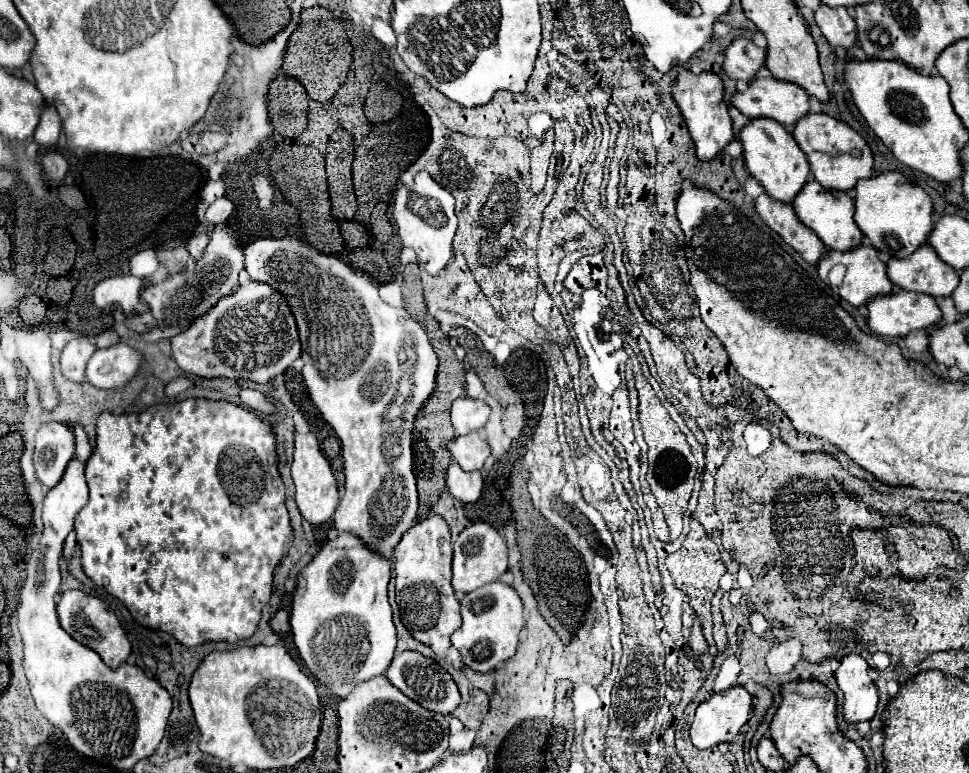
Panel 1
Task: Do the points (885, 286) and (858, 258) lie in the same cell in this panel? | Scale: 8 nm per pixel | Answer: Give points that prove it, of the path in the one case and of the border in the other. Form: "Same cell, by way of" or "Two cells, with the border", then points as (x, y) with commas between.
Same cell, by way of (878, 282)

